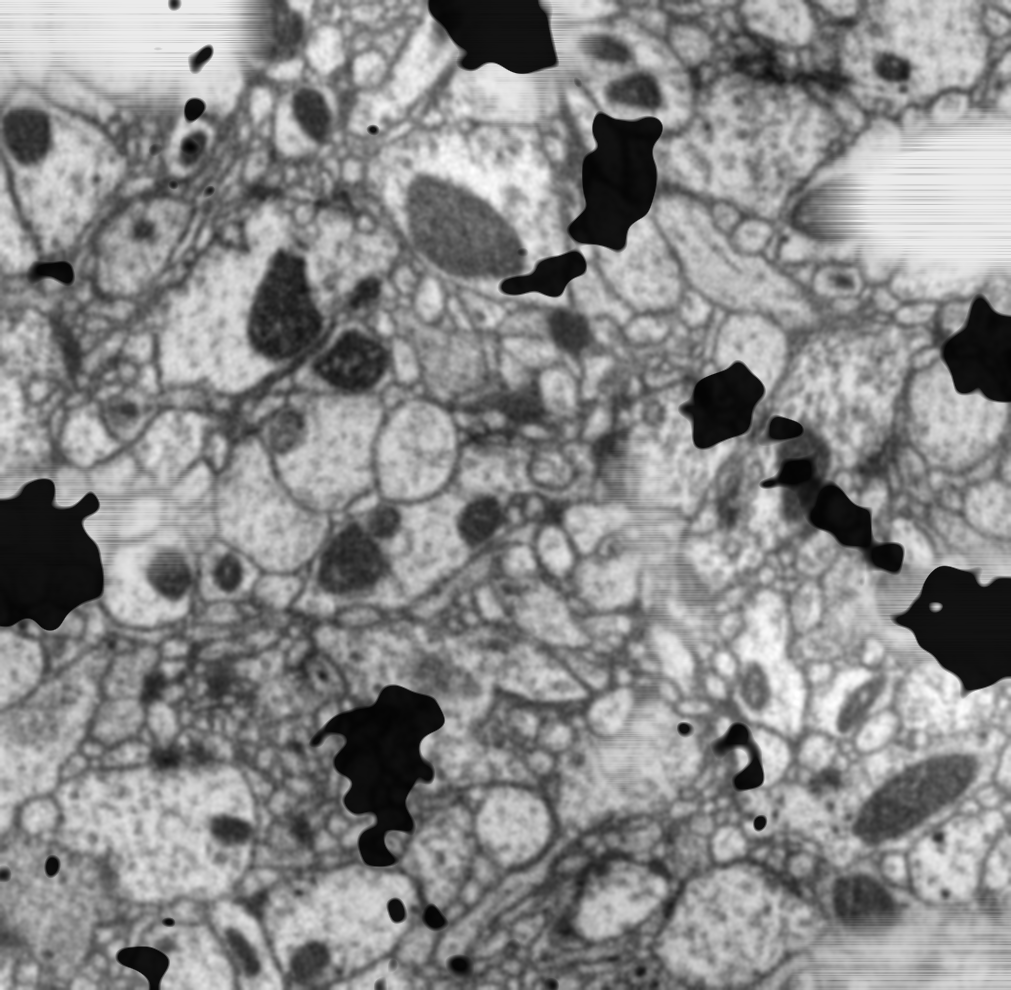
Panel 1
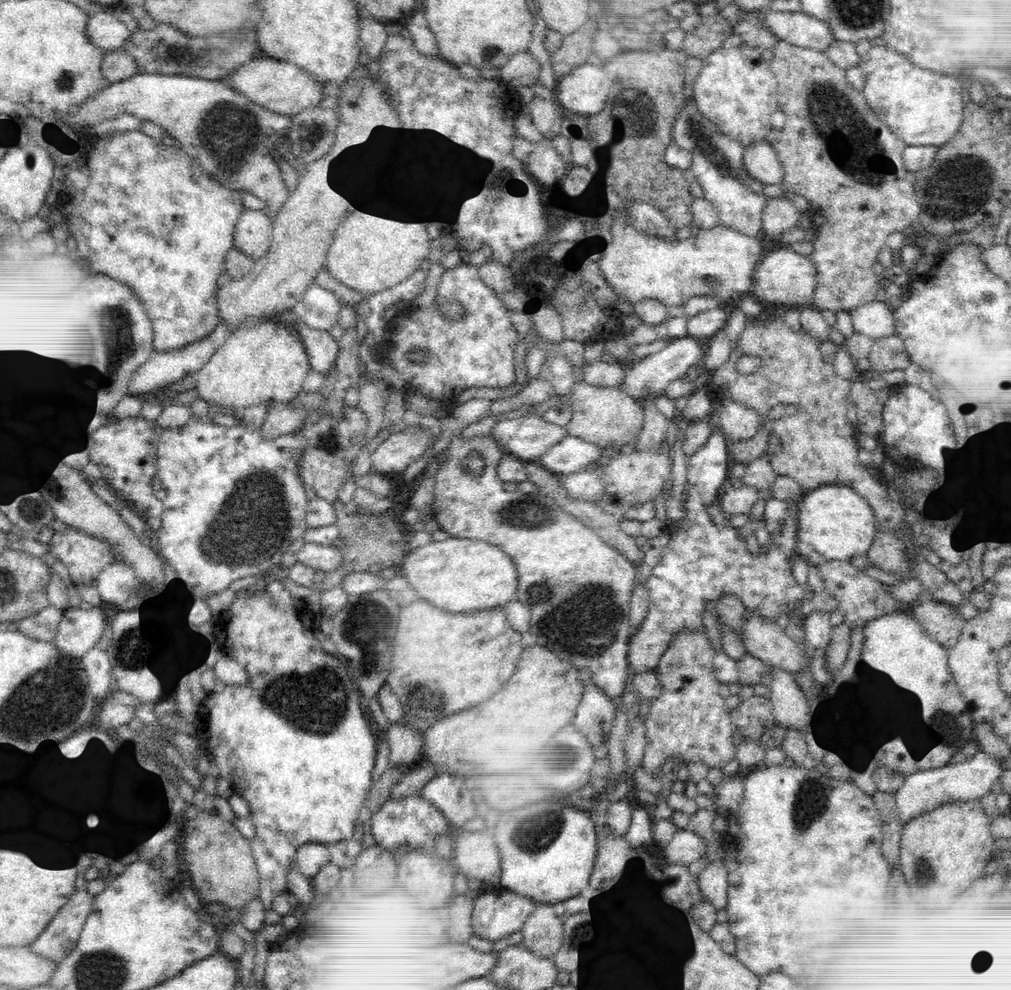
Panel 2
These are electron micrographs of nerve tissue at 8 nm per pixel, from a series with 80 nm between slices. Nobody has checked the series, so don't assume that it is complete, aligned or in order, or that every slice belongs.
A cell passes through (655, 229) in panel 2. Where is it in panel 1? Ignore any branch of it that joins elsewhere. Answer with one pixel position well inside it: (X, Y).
(805, 610)

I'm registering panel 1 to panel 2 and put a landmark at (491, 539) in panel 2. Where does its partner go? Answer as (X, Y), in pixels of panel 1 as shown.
(454, 477)

